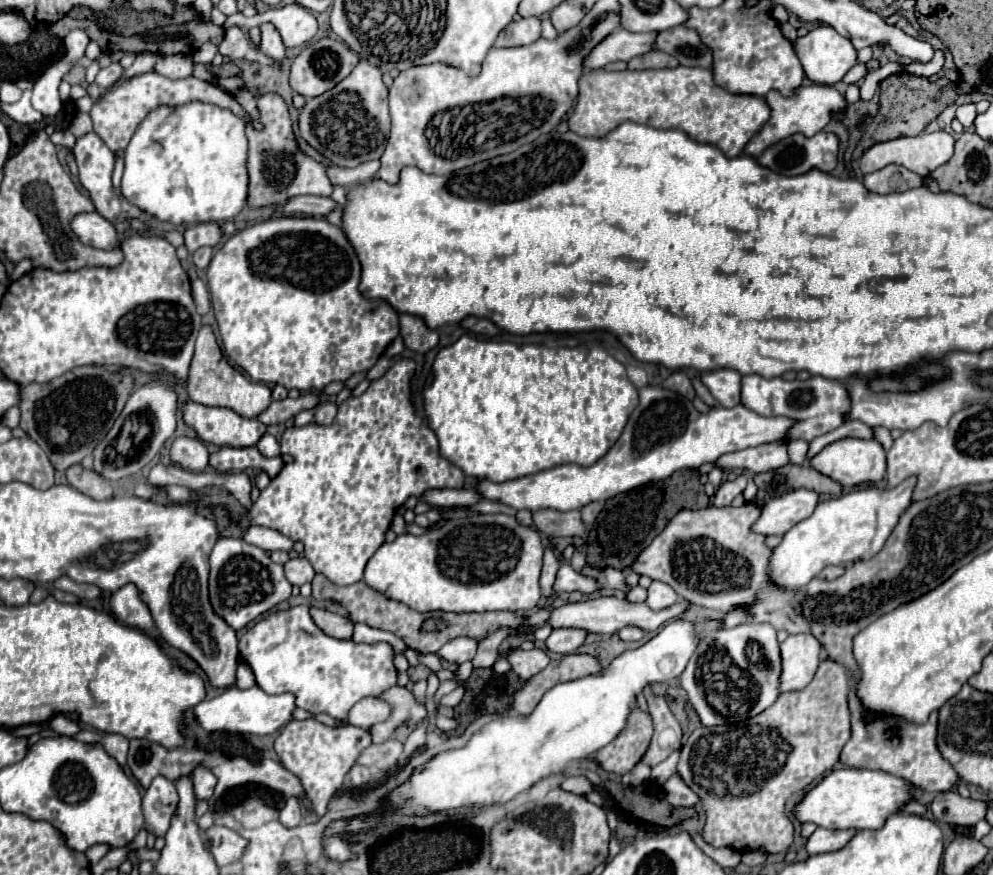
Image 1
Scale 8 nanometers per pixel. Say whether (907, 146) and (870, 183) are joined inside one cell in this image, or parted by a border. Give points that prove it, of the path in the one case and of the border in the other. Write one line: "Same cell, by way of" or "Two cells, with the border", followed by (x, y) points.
Two cells, with the border (862, 175), (868, 175), (883, 169), (883, 167), (887, 167), (887, 165), (895, 164), (902, 165), (909, 169), (909, 171), (926, 179)

